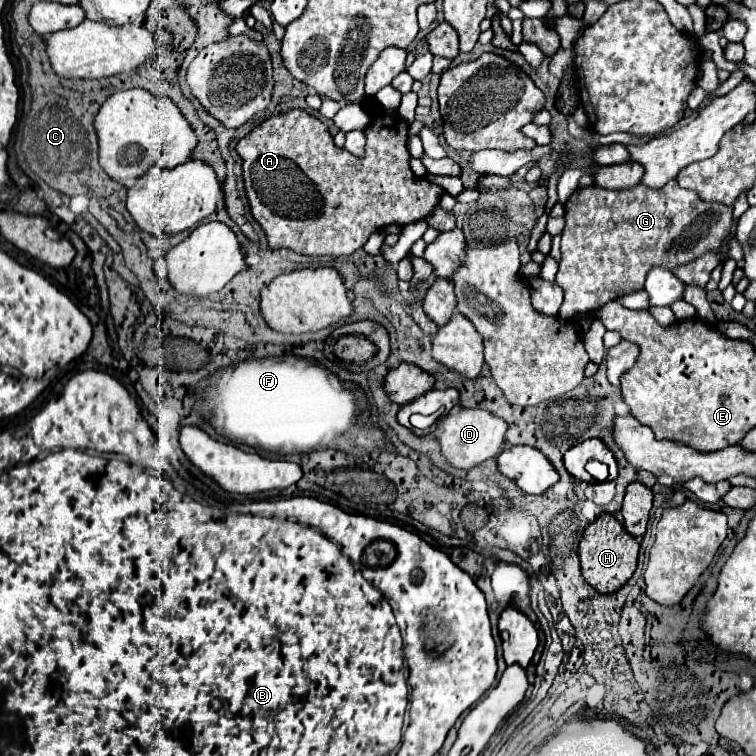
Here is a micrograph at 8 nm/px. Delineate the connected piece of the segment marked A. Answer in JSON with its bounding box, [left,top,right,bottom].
[235,108,443,256]

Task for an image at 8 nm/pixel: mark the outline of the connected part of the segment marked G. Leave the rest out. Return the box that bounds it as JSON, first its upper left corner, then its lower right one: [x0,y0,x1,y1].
[555,180,733,320]

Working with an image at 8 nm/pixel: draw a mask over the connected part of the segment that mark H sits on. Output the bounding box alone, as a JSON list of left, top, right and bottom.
[579,514,639,594]

